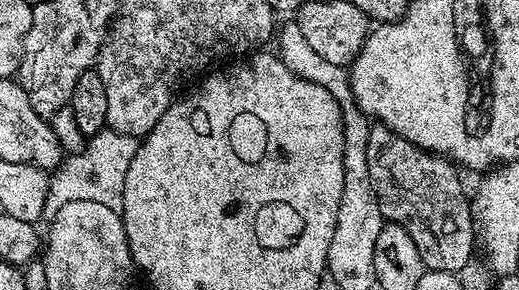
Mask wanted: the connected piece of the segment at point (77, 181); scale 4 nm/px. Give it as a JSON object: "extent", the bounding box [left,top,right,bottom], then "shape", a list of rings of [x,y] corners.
{"extent":[43,127,140,216],"shape":[[[108,127],[90,137],[81,153],[68,155],[63,163],[50,173],[43,216],[55,216],[57,210],[65,206],[65,202],[101,202],[101,206],[109,206],[109,210],[122,213],[125,173],[129,171],[129,162],[133,162],[133,154],[137,154],[139,146],[140,141],[136,137],[115,132]]]}

